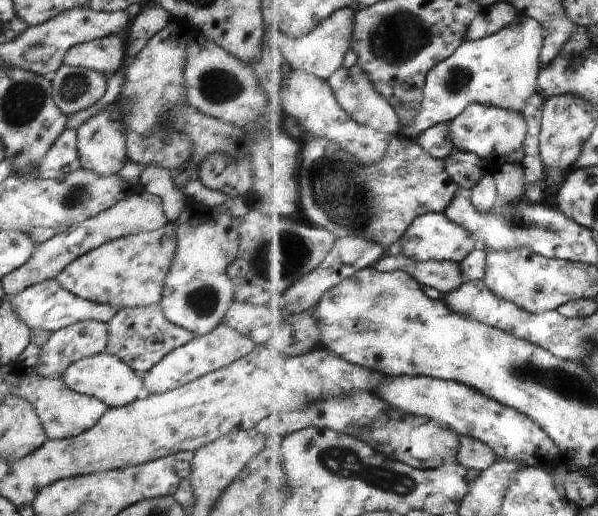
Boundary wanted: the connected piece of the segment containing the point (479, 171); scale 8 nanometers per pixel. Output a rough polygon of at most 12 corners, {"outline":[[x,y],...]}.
{"outline":[[454,148],[444,160],[458,186],[470,190],[487,170],[477,154]]}

